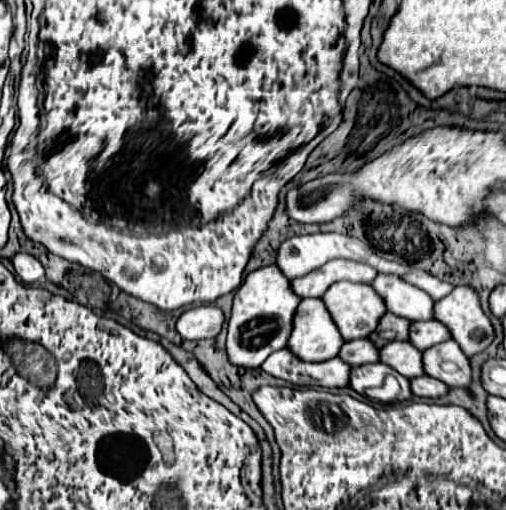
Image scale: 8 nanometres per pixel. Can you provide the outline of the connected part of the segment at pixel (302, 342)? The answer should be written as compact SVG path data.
M304 298L300 308L296 308L296 320L292 320L292 336L286 348L298 352L304 362L324 362L334 358L342 344L344 340L322 300Z

